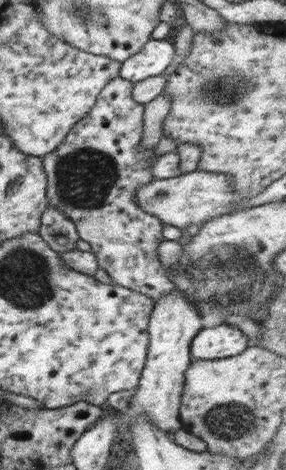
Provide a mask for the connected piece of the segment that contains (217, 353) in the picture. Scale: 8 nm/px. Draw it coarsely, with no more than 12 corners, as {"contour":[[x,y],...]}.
{"contour":[[228,324],[205,326],[193,339],[193,359],[241,354],[249,338]]}

